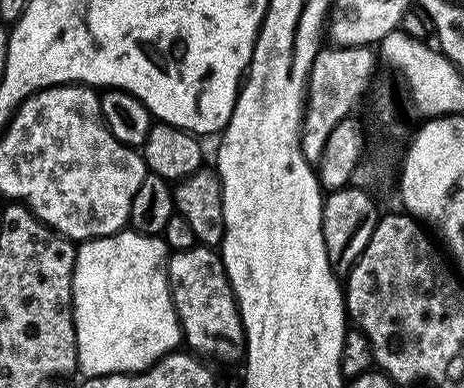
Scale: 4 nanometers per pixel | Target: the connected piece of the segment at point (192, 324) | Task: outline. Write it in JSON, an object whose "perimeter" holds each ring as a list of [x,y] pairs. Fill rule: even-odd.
{"perimeter":[[[196,244],[194,249],[172,252],[167,259],[167,281],[171,285],[171,298],[175,304],[175,314],[179,316],[186,348],[212,362],[242,362],[247,352],[247,336],[227,281],[222,256],[214,248],[200,244]]]}

